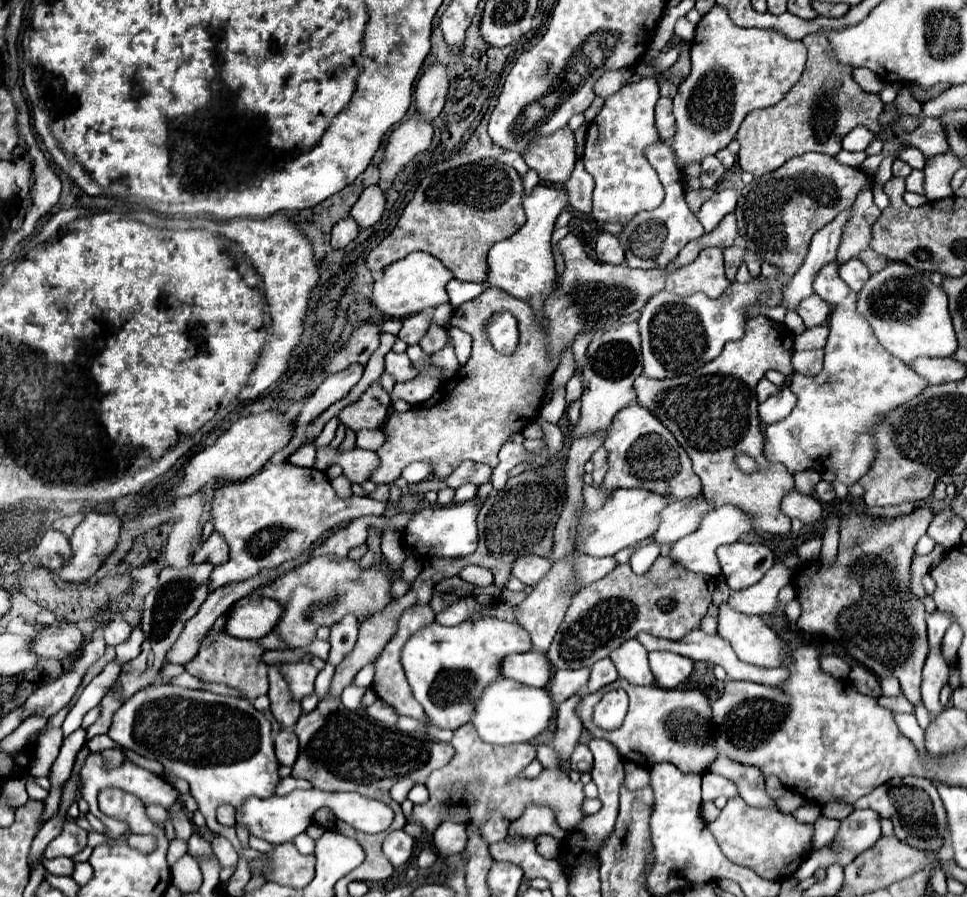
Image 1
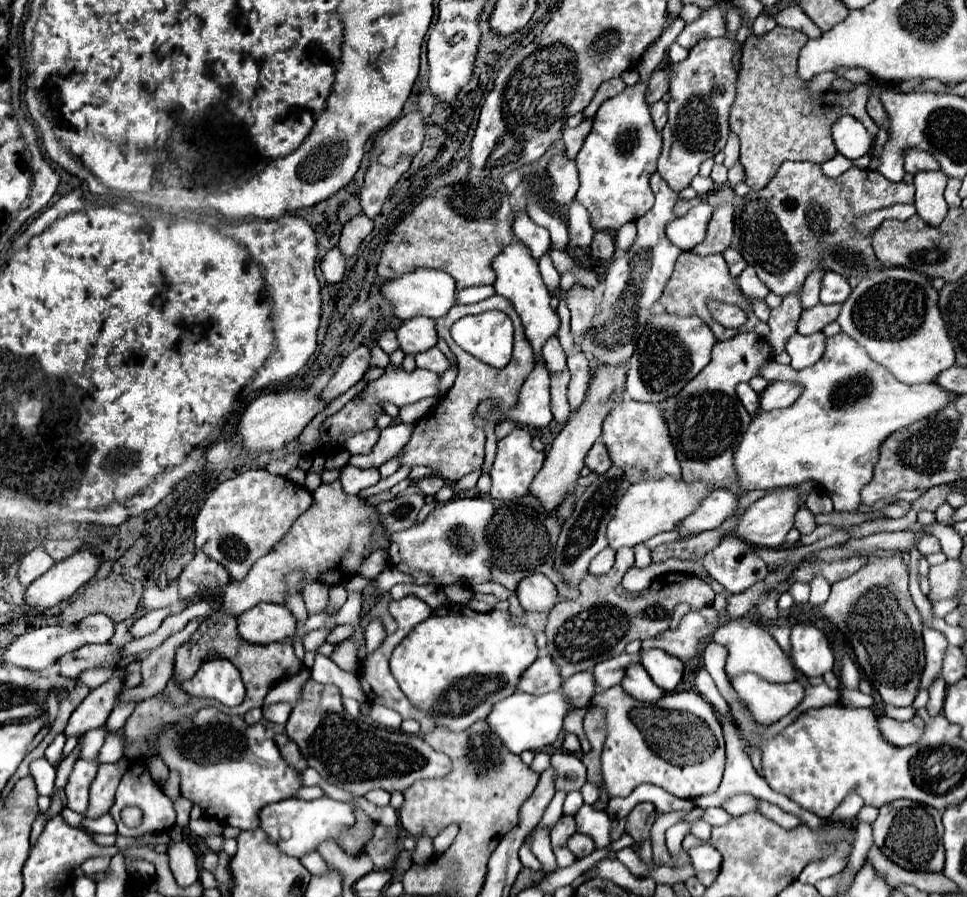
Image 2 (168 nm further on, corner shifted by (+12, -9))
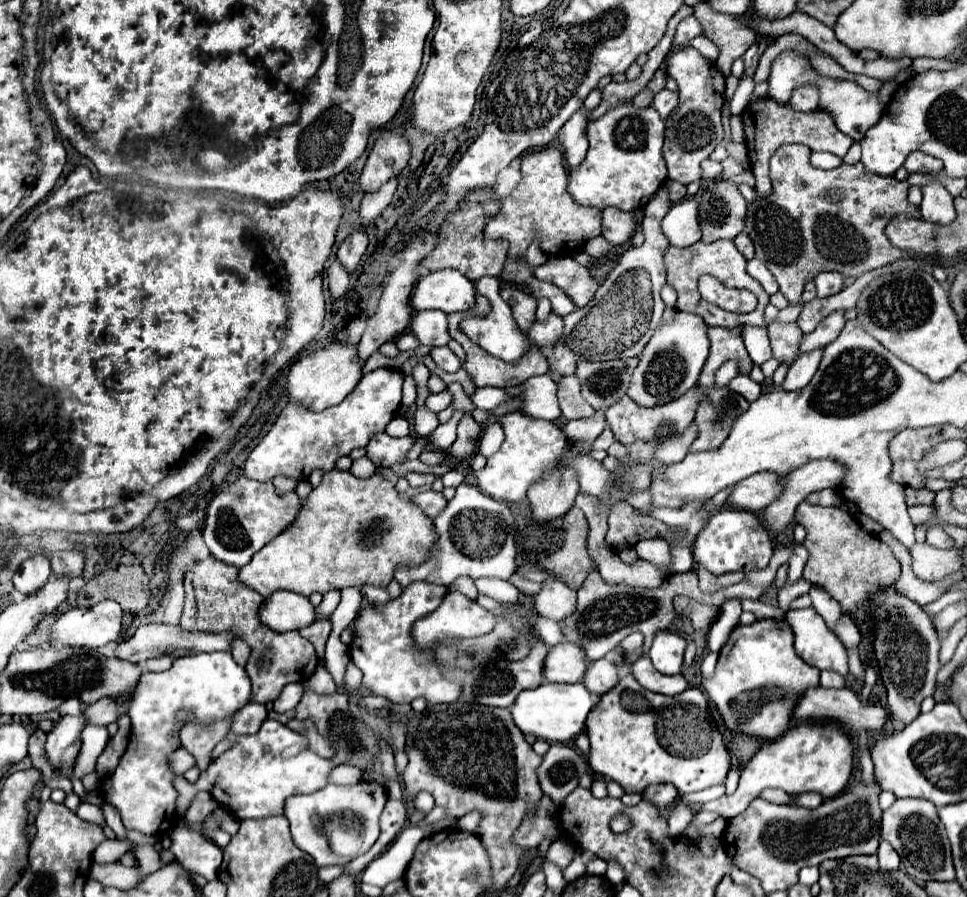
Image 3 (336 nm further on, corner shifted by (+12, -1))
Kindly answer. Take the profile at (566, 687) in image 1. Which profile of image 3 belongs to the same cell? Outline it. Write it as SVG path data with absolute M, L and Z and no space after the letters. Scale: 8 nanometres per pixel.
M600 658L592 662L592 666L588 666L588 674L584 676L582 684L588 686L588 690L596 690L596 694L606 694L618 684L618 680L620 672L616 664L610 662L608 658Z

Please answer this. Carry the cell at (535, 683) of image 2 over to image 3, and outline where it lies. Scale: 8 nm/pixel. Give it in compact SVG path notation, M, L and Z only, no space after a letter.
M560 642L548 650L544 680L548 682L582 682L588 668L584 650L576 642Z

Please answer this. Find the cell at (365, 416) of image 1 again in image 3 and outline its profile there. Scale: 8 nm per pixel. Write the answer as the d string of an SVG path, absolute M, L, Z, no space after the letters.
M386 432L376 434L372 438L372 442L366 446L368 450L368 458L378 466L394 466L406 460L408 450L414 446L414 436L406 436L406 438L392 438Z

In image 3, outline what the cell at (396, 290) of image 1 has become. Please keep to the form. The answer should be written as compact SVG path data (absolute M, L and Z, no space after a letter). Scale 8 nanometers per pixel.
M452 268L422 276L416 282L412 294L414 310L442 310L446 314L452 314L470 310L474 304L474 282Z

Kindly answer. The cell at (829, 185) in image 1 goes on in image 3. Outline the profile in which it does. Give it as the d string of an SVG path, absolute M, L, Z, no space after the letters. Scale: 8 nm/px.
M784 144L784 146L780 146L780 148L774 152L774 156L770 158L770 178L772 178L774 192L772 192L772 196L768 196L768 200L756 198L756 202L752 202L752 204L748 206L748 216L746 216L746 228L744 228L744 230L748 232L748 236L752 238L752 242L754 242L754 246L756 246L756 258L760 258L760 260L766 264L766 268L772 272L772 276L776 278L776 282L778 282L778 286L780 286L780 292L788 298L790 304L798 304L798 302L800 302L804 284L806 284L808 280L814 280L814 276L816 276L818 272L822 272L822 270L836 270L836 272L840 272L842 276L858 278L860 274L864 274L864 272L868 272L868 270L874 270L874 268L892 264L892 262L896 262L896 260L908 256L906 250L900 250L900 248L892 246L890 240L888 240L888 236L884 234L886 224L888 224L890 218L896 216L896 214L904 214L904 216L910 216L910 218L920 218L920 208L908 202L908 182L898 182L894 176L872 174L872 172L864 170L864 166L862 166L860 162L858 162L858 164L852 164L852 166L842 164L842 166L838 166L838 168L834 168L834 170L818 170L818 168L814 168L814 166L810 164L810 148L804 146L804 144Z

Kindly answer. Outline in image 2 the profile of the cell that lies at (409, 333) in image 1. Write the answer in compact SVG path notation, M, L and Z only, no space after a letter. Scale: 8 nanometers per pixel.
M418 316L412 320L406 320L400 328L398 328L398 344L406 354L418 354L424 352L432 346L436 346L436 328L434 328L434 320Z

